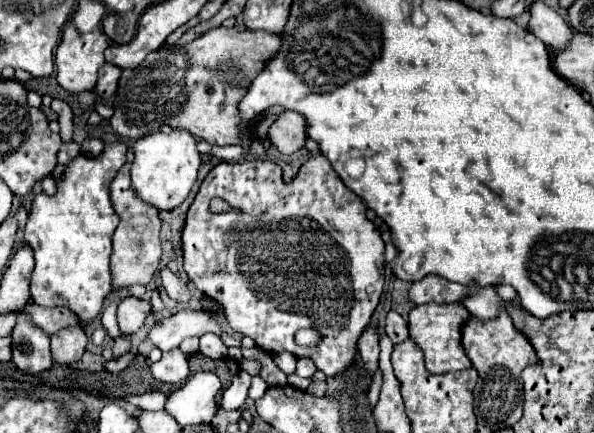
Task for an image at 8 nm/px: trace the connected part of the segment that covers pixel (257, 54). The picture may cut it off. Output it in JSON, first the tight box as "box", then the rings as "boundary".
{"box":[110,26,282,148],"boundary":[[[220,26],[182,48],[156,50],[138,68],[122,72],[110,126],[118,136],[138,140],[150,134],[150,126],[168,124],[178,130],[190,130],[190,134],[214,146],[240,144],[242,148],[250,148],[254,140],[254,120],[240,116],[238,102],[280,46],[282,38],[278,34]]]}

